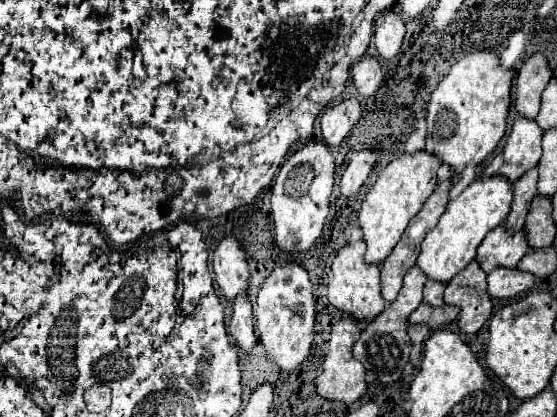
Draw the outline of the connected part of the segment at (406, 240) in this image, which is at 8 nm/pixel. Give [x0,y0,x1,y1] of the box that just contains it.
[380,180,450,302]

